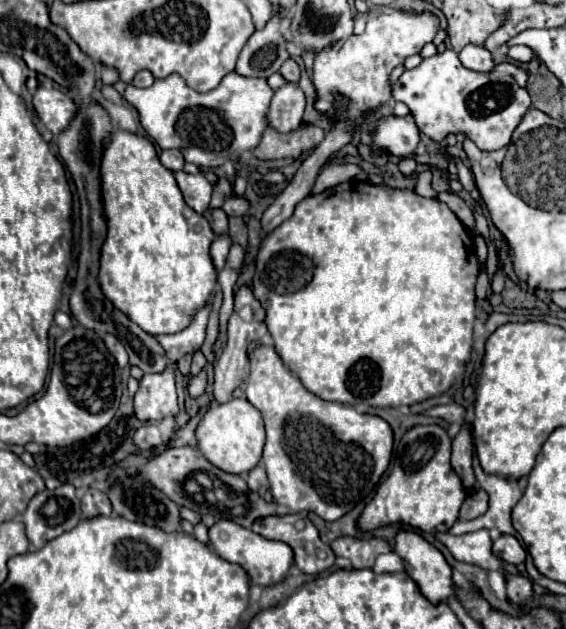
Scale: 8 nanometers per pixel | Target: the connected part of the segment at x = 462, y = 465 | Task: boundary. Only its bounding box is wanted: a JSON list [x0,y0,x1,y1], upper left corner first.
[452,426,476,488]

